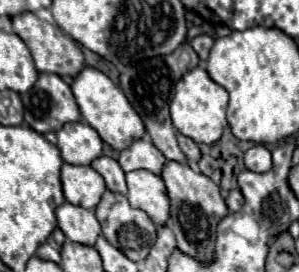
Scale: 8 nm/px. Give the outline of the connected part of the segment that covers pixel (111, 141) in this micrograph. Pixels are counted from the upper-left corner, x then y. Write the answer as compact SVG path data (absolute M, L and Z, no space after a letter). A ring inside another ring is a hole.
M87 66L83 68L81 74L77 74L73 78L73 94L75 94L75 100L79 104L79 110L81 110L81 116L87 124L91 124L103 142L107 142L113 150L123 150L127 148L127 144L131 144L131 140L141 140L145 136L145 124L141 120L141 116L135 112L135 108L131 108L129 100L123 96L121 88L115 86L103 72Z

